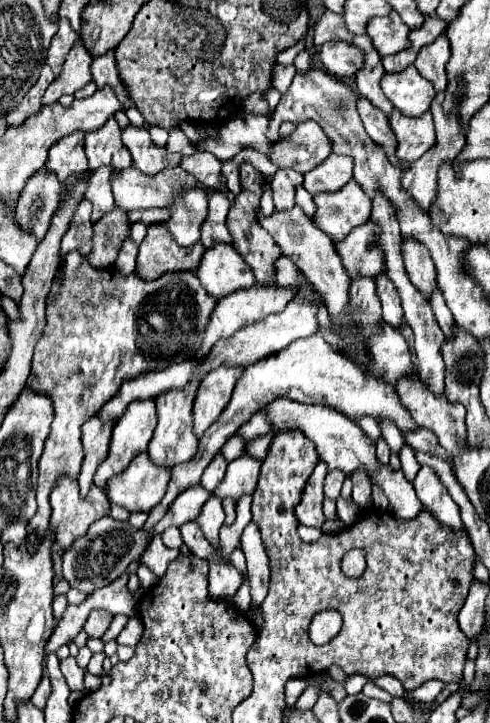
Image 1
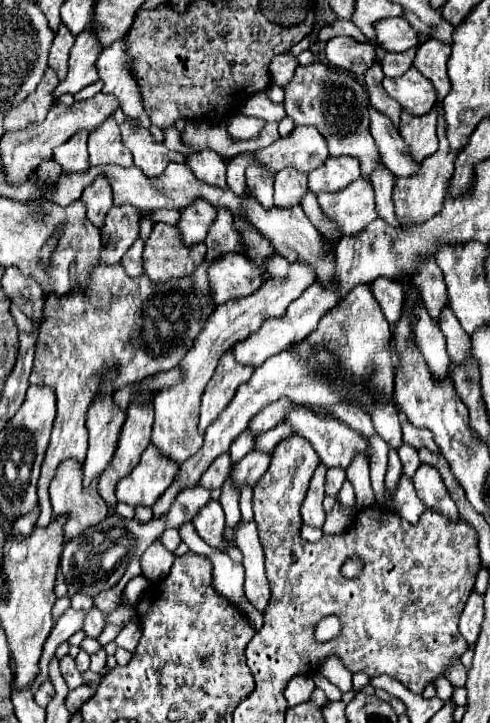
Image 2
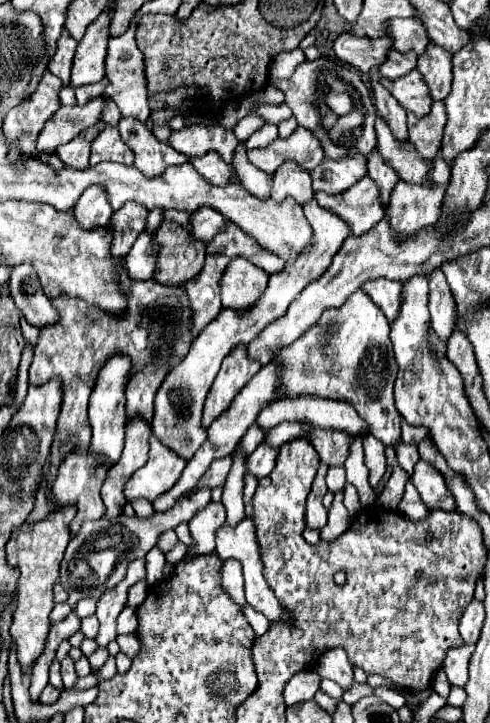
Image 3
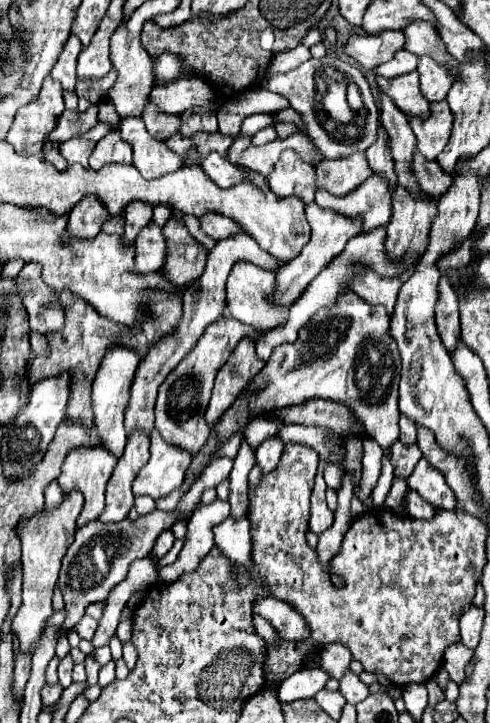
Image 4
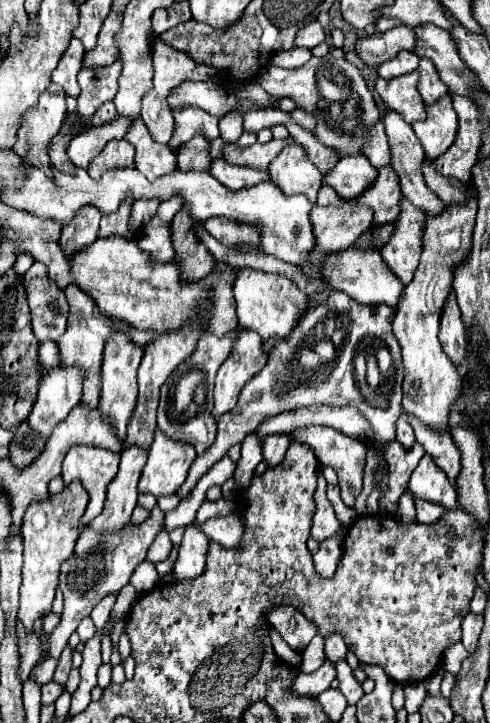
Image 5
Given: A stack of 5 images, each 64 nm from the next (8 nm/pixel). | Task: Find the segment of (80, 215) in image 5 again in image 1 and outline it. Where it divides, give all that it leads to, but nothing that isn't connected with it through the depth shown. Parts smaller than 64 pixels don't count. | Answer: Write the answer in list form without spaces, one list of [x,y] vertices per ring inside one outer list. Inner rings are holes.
[[[102,166],[98,170],[92,172],[90,180],[88,180],[88,190],[84,194],[84,198],[88,198],[94,204],[94,212],[92,212],[92,220],[100,220],[104,214],[112,212],[116,208],[114,204],[114,196],[110,190],[110,178],[112,178],[114,170]]]

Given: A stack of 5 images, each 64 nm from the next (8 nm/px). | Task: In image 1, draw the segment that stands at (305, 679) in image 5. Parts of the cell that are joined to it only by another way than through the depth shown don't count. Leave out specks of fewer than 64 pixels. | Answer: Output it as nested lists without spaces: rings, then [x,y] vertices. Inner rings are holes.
[[[290,680],[288,684],[286,684],[286,704],[288,706],[292,706],[296,700],[298,700],[298,696],[302,694],[302,690],[306,690],[306,686],[308,686],[308,680]]]

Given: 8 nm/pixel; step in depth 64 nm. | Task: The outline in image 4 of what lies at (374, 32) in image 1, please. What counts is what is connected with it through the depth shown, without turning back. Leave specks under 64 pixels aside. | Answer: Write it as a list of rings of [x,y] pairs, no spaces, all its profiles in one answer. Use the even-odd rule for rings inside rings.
[[[424,20],[408,22],[408,26],[402,28],[402,34],[406,38],[404,50],[408,50],[408,52],[412,52],[416,56],[424,56],[426,54],[426,56],[432,56],[440,64],[448,64],[450,66],[450,74],[456,78],[458,62],[442,46],[432,22],[424,22]]]

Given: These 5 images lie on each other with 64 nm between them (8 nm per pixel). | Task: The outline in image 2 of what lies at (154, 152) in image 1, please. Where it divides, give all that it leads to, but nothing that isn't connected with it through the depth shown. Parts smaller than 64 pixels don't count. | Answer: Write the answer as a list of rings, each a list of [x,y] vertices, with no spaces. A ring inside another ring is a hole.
[[[126,120],[120,126],[122,142],[132,152],[134,164],[144,170],[146,176],[158,176],[170,162],[184,162],[186,156],[168,150],[164,144],[156,144],[152,134],[138,126],[136,120]]]

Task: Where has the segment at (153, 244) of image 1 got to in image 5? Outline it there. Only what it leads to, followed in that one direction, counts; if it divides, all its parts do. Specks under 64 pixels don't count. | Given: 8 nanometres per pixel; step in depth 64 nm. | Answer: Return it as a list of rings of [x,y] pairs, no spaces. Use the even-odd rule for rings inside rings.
[[[180,210],[172,220],[172,244],[174,244],[174,262],[182,270],[182,278],[188,282],[198,282],[206,278],[214,266],[212,254],[192,232],[194,218],[188,210]]]

